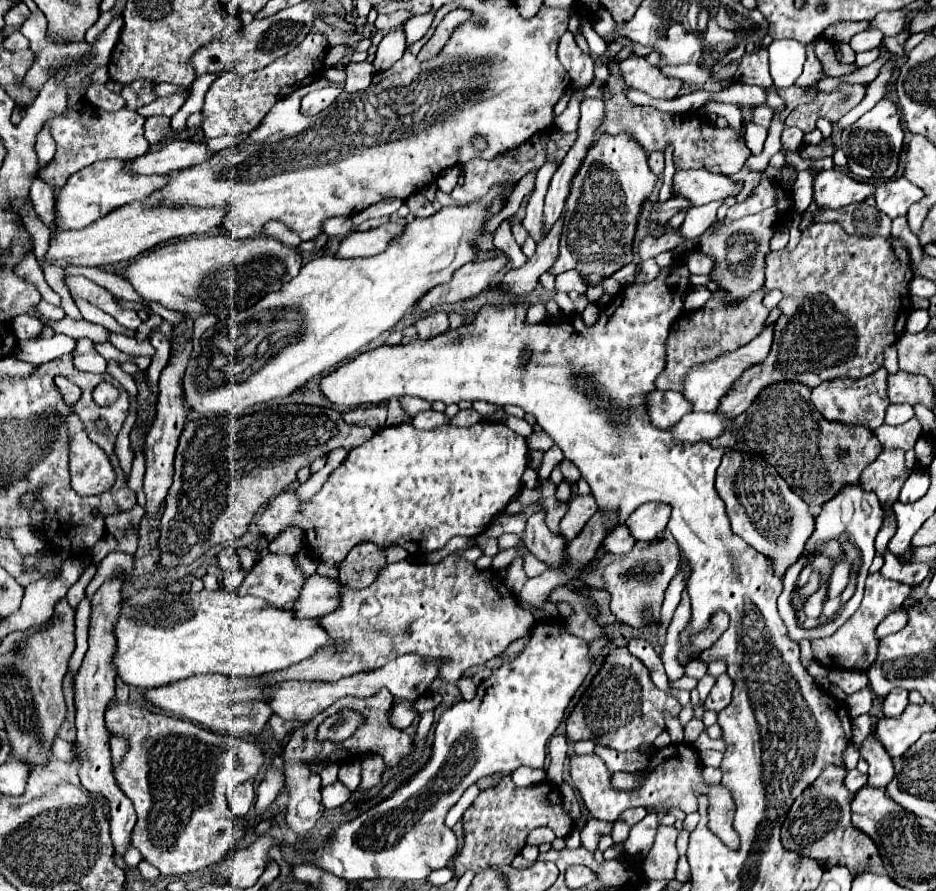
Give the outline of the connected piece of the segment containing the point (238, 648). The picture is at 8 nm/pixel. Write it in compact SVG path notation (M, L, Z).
M158 588L140 590L122 604L114 634L118 640L118 650L114 654L116 672L126 684L140 688L158 688L198 674L262 676L312 658L326 646L344 646L344 642L334 640L320 626L320 618L298 618L292 608L276 608L256 596L238 596L226 590L202 590L198 594L180 596Z

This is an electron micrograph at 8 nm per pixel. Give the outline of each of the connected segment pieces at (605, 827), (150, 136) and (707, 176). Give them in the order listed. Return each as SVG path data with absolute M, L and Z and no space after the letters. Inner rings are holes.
M590 818L590 820L584 824L584 828L580 830L582 846L584 846L586 850L594 852L594 850L598 848L598 838L600 838L602 834L610 834L610 830L612 830L612 824L600 822L600 820L596 820L596 818Z
M150 116L146 118L146 124L144 124L144 136L150 144L166 138L172 134L172 128L170 128L170 118L168 116Z
M676 170L672 196L684 196L692 206L702 206L712 200L722 200L728 194L738 194L732 182L722 174L708 170Z

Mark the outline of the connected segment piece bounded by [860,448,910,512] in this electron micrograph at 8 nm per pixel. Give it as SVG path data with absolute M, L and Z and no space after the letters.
M883 449L878 454L878 458L864 468L860 482L868 490L874 490L884 512L890 512L908 476L910 476L910 470L906 468L904 450Z

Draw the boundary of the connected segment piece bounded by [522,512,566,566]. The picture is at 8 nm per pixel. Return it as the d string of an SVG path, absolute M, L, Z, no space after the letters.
M536 512L528 518L526 530L522 534L524 546L542 562L548 566L556 566L562 562L566 540L562 536L554 536L544 520L544 512Z

